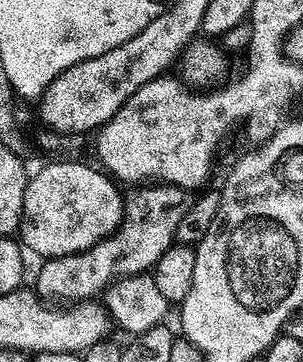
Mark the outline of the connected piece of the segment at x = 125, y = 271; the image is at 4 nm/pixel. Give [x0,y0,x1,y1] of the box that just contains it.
[34,184,194,302]

